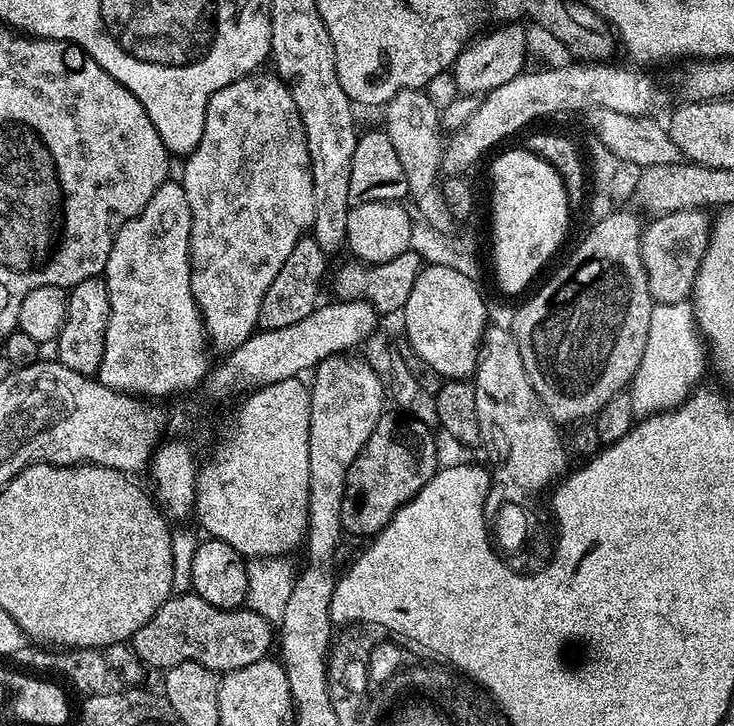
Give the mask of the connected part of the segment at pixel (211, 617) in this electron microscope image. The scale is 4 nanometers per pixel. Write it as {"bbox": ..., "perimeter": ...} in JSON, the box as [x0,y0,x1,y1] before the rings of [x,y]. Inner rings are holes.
{"bbox":[130,592,276,674],"perimeter":[[[189,592],[186,594],[172,595],[132,636],[130,646],[135,654],[146,664],[167,670],[182,662],[194,661],[199,665],[206,666],[212,672],[223,674],[233,672],[250,666],[253,662],[267,659],[271,646],[276,642],[276,630],[264,616],[254,612],[245,606],[238,608],[218,608],[211,606],[200,595]]]}

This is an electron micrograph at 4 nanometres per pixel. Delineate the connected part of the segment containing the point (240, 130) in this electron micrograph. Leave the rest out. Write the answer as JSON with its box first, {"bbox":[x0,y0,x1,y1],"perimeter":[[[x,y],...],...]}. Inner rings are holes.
{"bbox":[182,74,314,354],"perimeter":[[[249,74],[240,77],[230,86],[218,90],[208,99],[206,106],[206,118],[202,126],[202,138],[193,152],[188,153],[184,164],[184,180],[182,187],[186,194],[186,202],[190,206],[192,215],[192,225],[190,226],[190,290],[194,294],[194,302],[200,311],[200,317],[204,319],[204,331],[207,339],[216,348],[221,348],[221,353],[227,354],[232,349],[242,346],[246,338],[250,338],[258,328],[258,310],[262,306],[262,298],[274,282],[274,277],[278,275],[278,270],[282,270],[282,262],[290,258],[290,250],[294,250],[300,237],[311,229],[314,222],[314,182],[312,181],[312,171],[310,170],[310,154],[306,146],[306,134],[298,114],[298,106],[292,97],[291,87],[279,75],[260,76],[261,74]]]}

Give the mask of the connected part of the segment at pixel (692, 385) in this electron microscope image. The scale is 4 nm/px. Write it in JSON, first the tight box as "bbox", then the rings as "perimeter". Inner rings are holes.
{"bbox":[627,300,706,418],"perimeter":[[[688,300],[653,303],[646,350],[642,350],[642,362],[638,362],[638,370],[627,389],[634,402],[634,414],[637,418],[643,418],[670,408],[679,408],[701,383],[700,375],[704,368],[706,372],[706,341],[696,325],[696,314],[691,303]]]}

